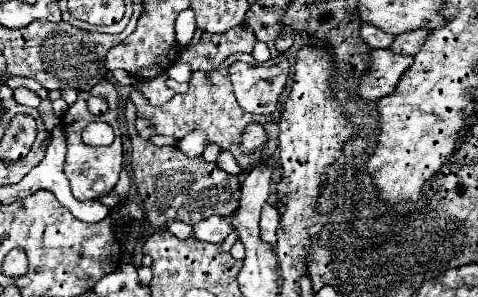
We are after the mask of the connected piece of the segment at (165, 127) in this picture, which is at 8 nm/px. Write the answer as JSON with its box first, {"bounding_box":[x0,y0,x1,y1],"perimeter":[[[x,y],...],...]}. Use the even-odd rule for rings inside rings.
{"bounding_box":[132,53,278,167],"perimeter":[[[234,53],[234,57],[226,59],[224,63],[217,69],[212,69],[210,73],[204,73],[204,71],[194,71],[192,75],[192,81],[190,81],[190,87],[186,93],[180,93],[180,95],[174,95],[168,103],[164,103],[162,107],[152,107],[148,103],[148,99],[134,91],[132,93],[132,101],[136,105],[136,129],[138,129],[138,135],[142,139],[150,139],[154,135],[166,135],[166,137],[174,137],[174,139],[182,139],[186,133],[190,131],[196,131],[196,129],[202,129],[206,135],[208,135],[208,141],[210,143],[218,143],[222,147],[222,151],[230,151],[236,161],[240,163],[240,167],[252,167],[254,163],[262,163],[262,161],[268,161],[270,155],[278,149],[278,123],[274,119],[274,115],[252,115],[252,113],[246,113],[236,97],[234,97],[234,91],[232,91],[232,81],[228,77],[228,69],[234,61],[242,61],[250,65],[258,65],[251,54],[248,53]],[[250,123],[260,123],[266,127],[266,133],[268,133],[268,141],[266,141],[266,147],[260,147],[256,153],[242,153],[240,149],[240,141],[242,141],[242,131],[246,125]]]}

